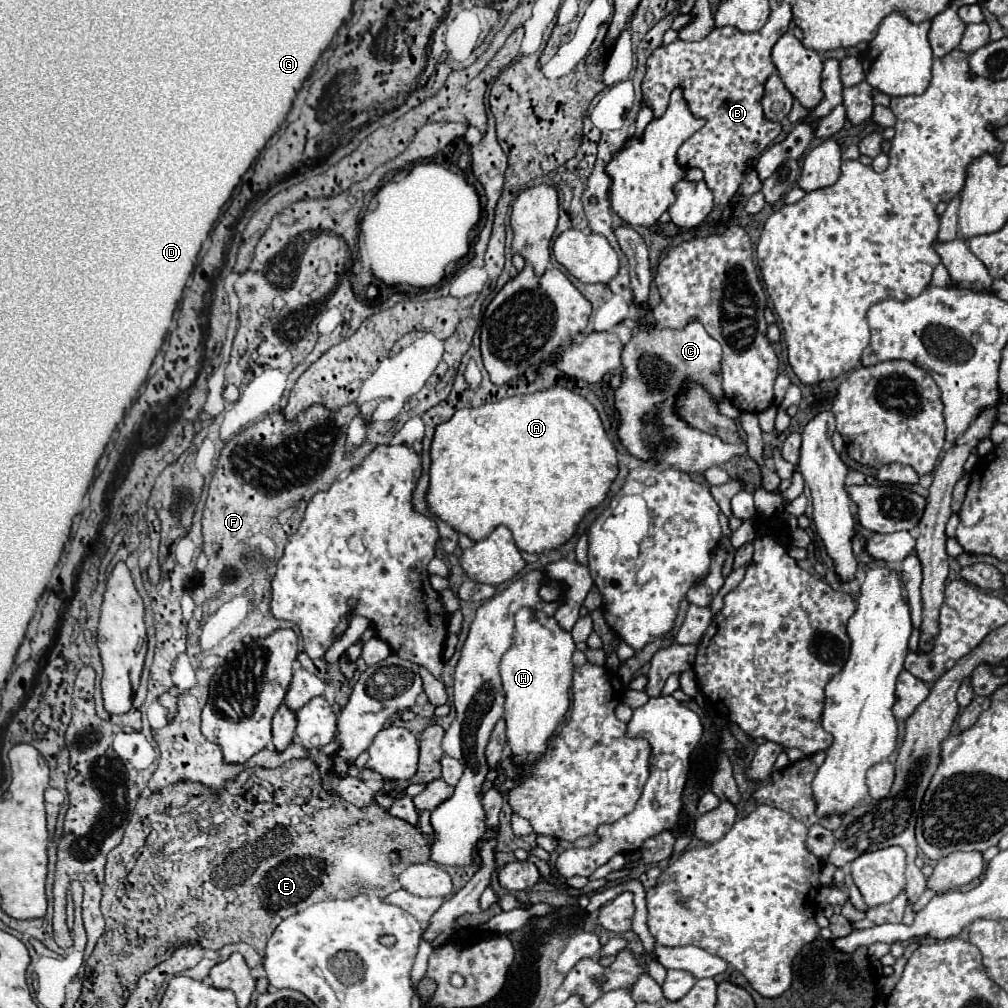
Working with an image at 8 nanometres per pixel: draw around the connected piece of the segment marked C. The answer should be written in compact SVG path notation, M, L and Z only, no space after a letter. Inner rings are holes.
M693 320L683 330L665 330L657 326L643 326L635 332L623 348L623 384L615 390L615 408L621 414L619 438L621 444L639 460L657 458L663 464L679 466L683 472L701 474L711 466L721 466L733 456L745 454L745 444L725 444L717 436L689 428L673 412L675 394L685 380L701 384L711 396L723 398L719 360L721 344L713 340L701 324Z

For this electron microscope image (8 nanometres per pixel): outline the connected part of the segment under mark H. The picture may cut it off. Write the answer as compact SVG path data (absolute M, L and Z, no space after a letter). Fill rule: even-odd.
M521 608L515 614L515 638L499 664L499 672L505 692L507 740L517 764L535 760L545 752L547 738L565 718L573 676L573 652L575 642L571 634L561 628L553 616L535 608Z

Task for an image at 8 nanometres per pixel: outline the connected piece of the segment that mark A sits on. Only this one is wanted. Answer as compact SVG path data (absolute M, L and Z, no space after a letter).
M555 386L551 390L539 390L533 394L511 396L501 402L483 404L479 408L463 408L463 410L457 410L451 420L439 424L435 430L433 444L431 444L431 484L429 484L429 492L427 492L427 504L435 516L439 516L449 526L453 526L457 532L467 534L475 542L483 540L485 536L489 536L489 532L493 532L493 528L503 524L511 530L513 540L519 550L531 552L531 554L541 554L543 550L555 550L555 548L563 546L577 532L577 526L585 518L585 514L589 510L597 508L605 500L613 480L617 478L617 472L619 472L617 450L615 450L613 442L609 440L595 406L591 402L587 402L581 394L577 394L569 388L563 388L563 386Z

